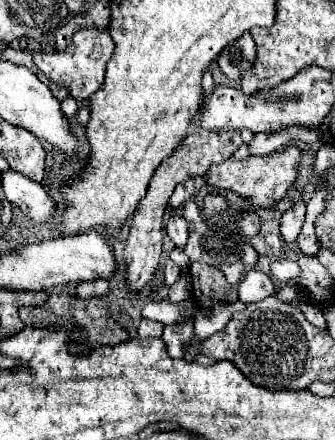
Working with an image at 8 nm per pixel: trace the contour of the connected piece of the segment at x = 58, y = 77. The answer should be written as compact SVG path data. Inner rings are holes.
M85 28L85 30L79 30L73 34L69 46L63 52L35 54L33 62L51 82L65 86L77 102L87 102L105 78L105 64L113 56L113 46L115 44L113 44L113 38L111 38L107 28L103 28L103 30Z

